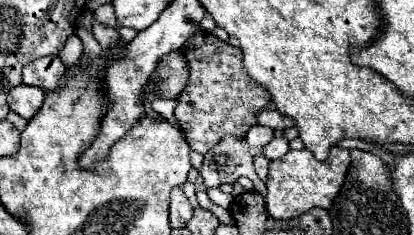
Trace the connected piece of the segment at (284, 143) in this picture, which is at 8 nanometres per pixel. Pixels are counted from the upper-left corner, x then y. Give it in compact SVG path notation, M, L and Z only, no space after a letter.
M274 137L262 151L262 155L268 159L268 161L274 161L274 159L280 159L284 153L290 151L290 145L288 145L288 139L286 137Z

